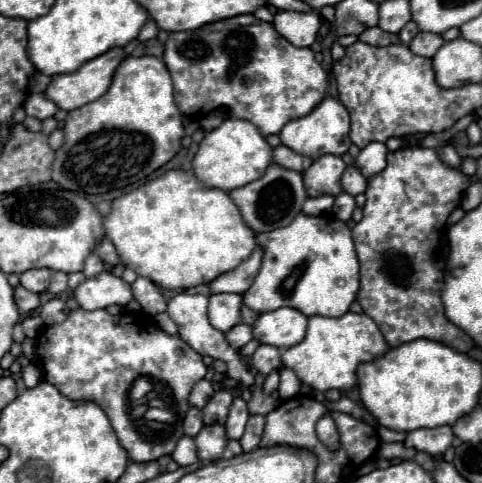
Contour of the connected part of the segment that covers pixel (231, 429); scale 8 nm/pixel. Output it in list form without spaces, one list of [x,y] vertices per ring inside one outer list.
[[[234,398],[228,420],[226,420],[226,436],[230,440],[240,440],[244,434],[244,426],[248,422],[248,408],[246,402],[242,398]]]

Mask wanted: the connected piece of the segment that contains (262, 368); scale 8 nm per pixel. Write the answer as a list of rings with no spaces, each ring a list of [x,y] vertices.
[[[260,344],[258,350],[252,354],[252,364],[254,364],[256,372],[260,372],[262,376],[268,376],[272,370],[282,368],[280,354],[282,354],[280,348],[268,346],[268,344]]]

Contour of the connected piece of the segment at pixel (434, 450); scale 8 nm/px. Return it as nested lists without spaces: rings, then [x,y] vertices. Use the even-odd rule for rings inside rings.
[[[438,426],[438,428],[420,428],[408,434],[406,446],[414,446],[416,450],[428,452],[430,456],[438,458],[446,452],[446,448],[452,444],[454,434],[450,426]]]

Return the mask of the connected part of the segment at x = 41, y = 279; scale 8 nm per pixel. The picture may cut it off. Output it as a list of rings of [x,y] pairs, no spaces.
[[[32,268],[32,270],[26,270],[26,272],[20,274],[20,284],[30,292],[40,294],[48,288],[50,276],[52,276],[52,272],[48,268],[38,268],[38,270]]]

